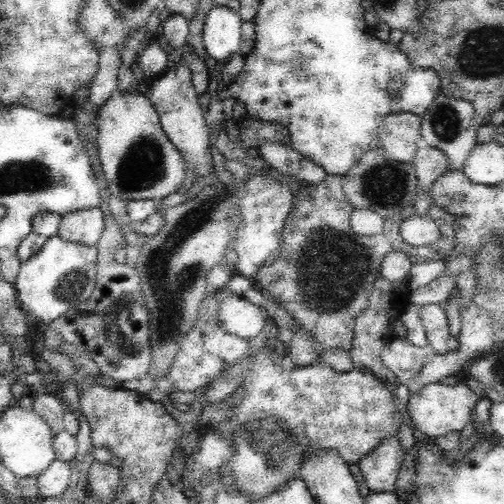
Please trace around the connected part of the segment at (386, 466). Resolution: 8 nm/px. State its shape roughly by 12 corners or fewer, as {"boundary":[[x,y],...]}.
{"boundary":[[396,435],[358,462],[370,491],[393,492],[405,460]]}

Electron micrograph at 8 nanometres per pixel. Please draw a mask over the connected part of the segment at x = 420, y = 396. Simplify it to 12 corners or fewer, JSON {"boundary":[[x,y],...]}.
{"boundary":[[463,383],[425,384],[404,414],[418,436],[462,431],[480,397]]}

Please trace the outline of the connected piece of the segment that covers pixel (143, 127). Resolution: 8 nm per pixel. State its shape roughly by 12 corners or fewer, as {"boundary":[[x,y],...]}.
{"boundary":[[143,88],[96,116],[110,195],[160,202],[187,178]]}

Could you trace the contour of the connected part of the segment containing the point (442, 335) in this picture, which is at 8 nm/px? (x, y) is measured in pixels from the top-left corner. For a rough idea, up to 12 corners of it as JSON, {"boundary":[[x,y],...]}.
{"boundary":[[444,304],[422,305],[419,313],[428,344],[448,355]]}

